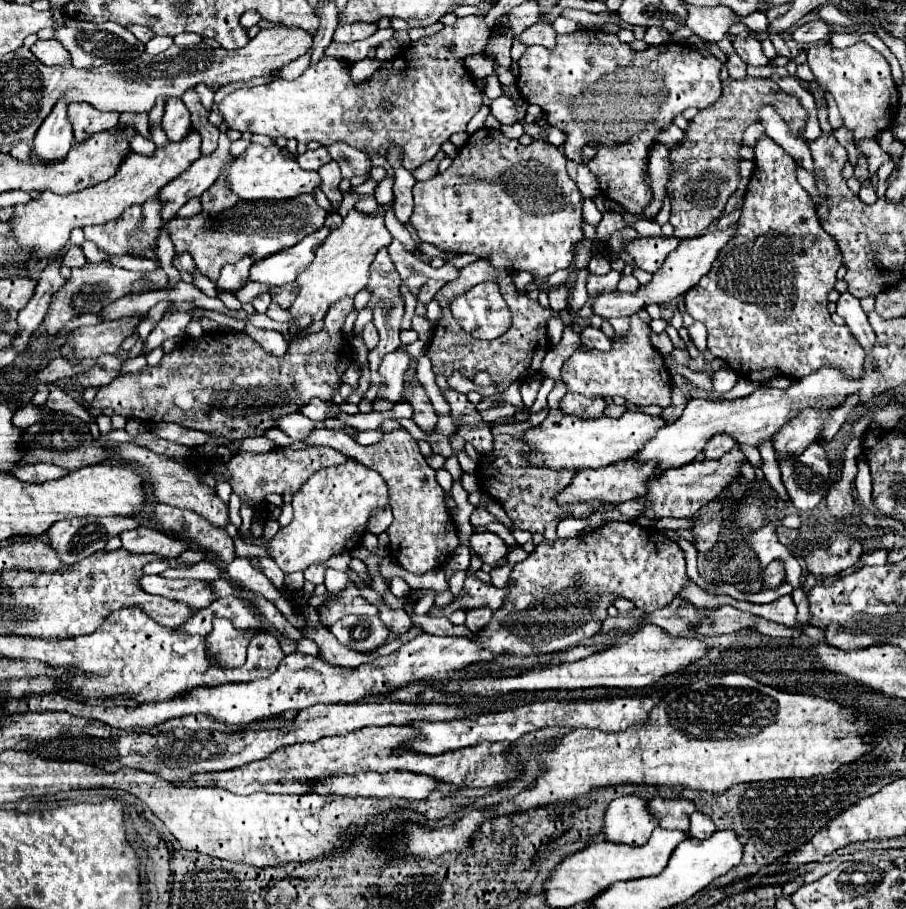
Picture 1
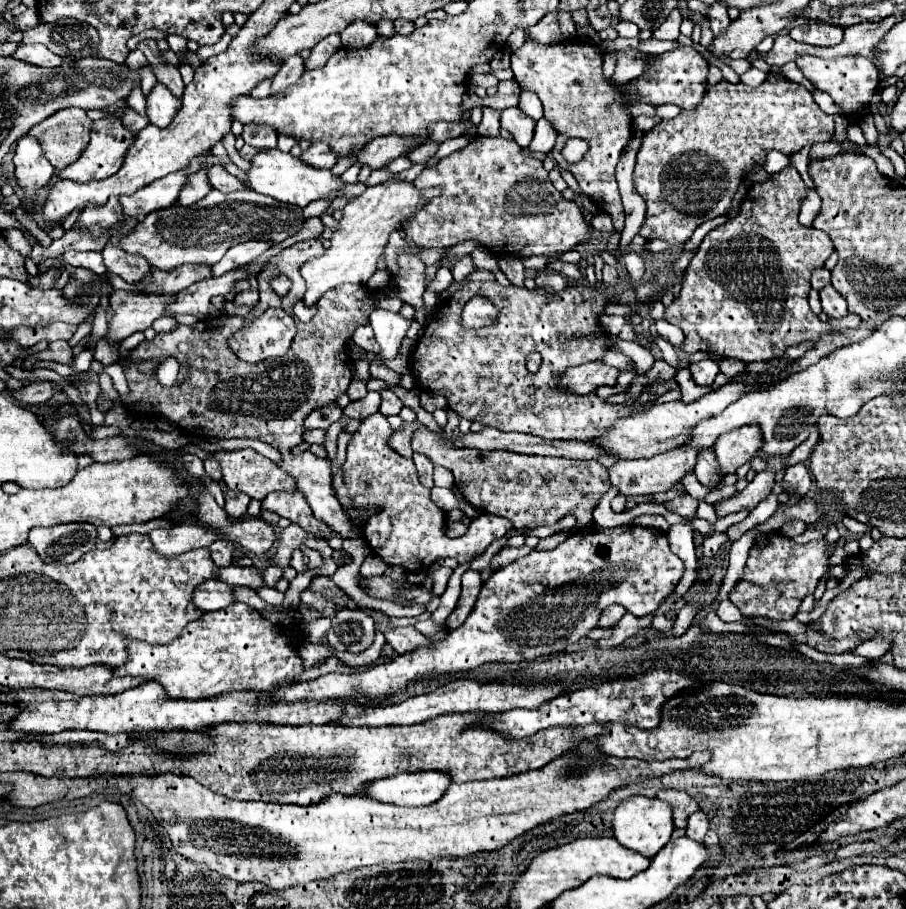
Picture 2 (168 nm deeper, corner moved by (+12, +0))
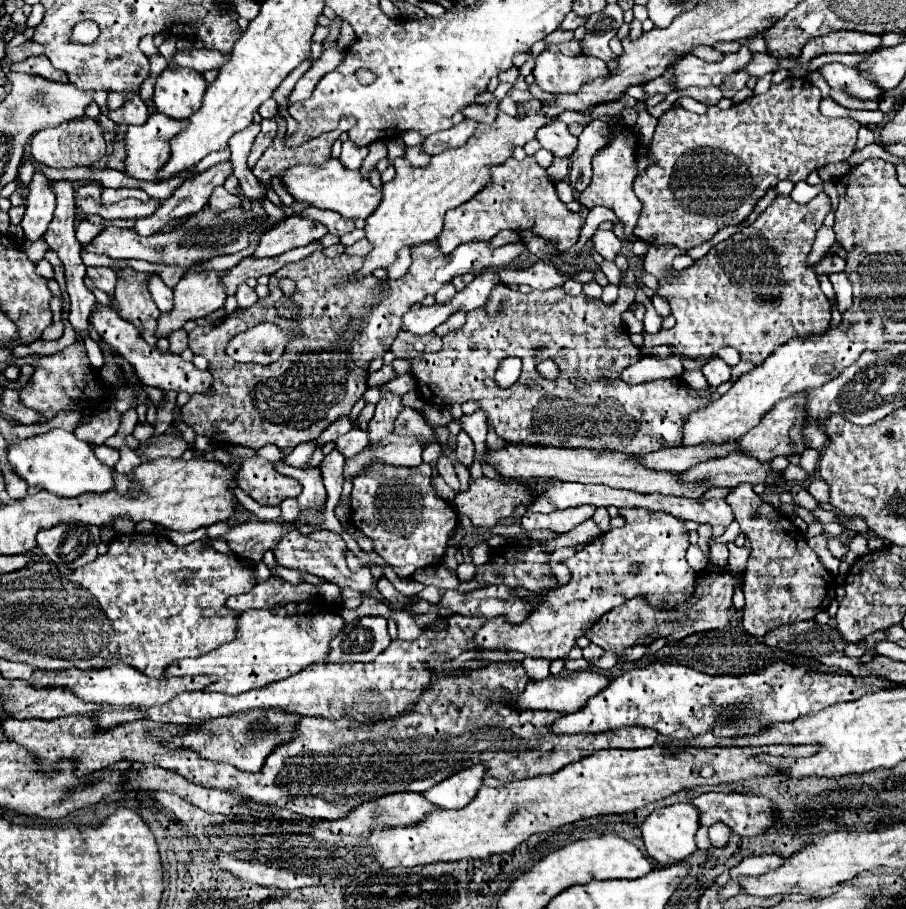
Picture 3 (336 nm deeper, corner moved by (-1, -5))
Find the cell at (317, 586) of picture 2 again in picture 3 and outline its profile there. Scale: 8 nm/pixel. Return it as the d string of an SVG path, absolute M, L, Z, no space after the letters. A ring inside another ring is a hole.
M269 578L267 582L255 584L247 594L227 598L225 606L235 612L245 612L251 608L279 608L287 602L305 602L309 598L315 598L317 594L317 586L313 584L303 582L299 586L289 586L287 582L283 584L283 580Z

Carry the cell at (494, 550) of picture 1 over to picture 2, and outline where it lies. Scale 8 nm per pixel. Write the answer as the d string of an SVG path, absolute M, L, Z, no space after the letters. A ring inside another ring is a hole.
M382 413L366 417L348 443L346 463L342 467L342 479L346 479L352 509L366 511L366 521L360 531L372 551L380 555L386 565L398 565L410 573L416 573L428 571L430 565L440 557L454 557L458 563L466 563L474 555L486 551L494 539L500 539L510 529L514 529L508 519L480 513L470 523L466 535L458 539L446 537L442 531L441 519L445 518L445 512L430 499L430 489L420 485L414 461L398 455L388 447L390 435L392 427Z

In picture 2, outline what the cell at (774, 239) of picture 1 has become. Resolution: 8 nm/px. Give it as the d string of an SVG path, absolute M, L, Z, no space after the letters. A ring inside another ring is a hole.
M790 165L782 173L772 175L774 181L756 183L742 201L738 217L710 231L700 243L696 255L690 259L690 265L682 279L682 289L678 297L664 309L668 323L676 323L684 331L686 353L706 351L716 357L732 357L744 363L752 361L770 361L782 357L788 347L796 347L802 341L818 341L822 335L832 333L828 323L822 323L808 305L810 291L810 273L816 267L822 267L824 261L832 255L834 245L824 231L802 227L798 223L800 203L808 193L806 183L798 171ZM710 263L728 263L728 267L710 265Z

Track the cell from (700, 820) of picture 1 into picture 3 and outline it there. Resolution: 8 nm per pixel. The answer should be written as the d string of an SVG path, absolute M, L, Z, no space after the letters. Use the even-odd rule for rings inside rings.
M721 822L709 826L709 842L711 842L711 846L715 846L715 848L725 846L727 840L729 840L729 832L731 832L731 828L723 826Z

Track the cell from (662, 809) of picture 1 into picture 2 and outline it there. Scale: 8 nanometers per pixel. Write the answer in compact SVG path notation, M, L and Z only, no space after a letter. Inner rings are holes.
M666 789L666 791L660 791L658 793L658 799L662 801L668 801L672 807L674 807L674 825L676 827L686 827L688 823L688 817L698 811L698 803L686 795L684 791L676 791L676 789Z

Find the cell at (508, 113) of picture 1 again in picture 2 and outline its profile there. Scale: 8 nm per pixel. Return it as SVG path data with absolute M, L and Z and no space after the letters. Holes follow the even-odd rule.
M510 107L510 109L504 109L502 111L502 117L500 117L500 123L504 129L508 129L516 143L520 147L528 147L532 137L534 137L534 127L536 127L536 121L530 119L526 113L522 113L518 107Z

